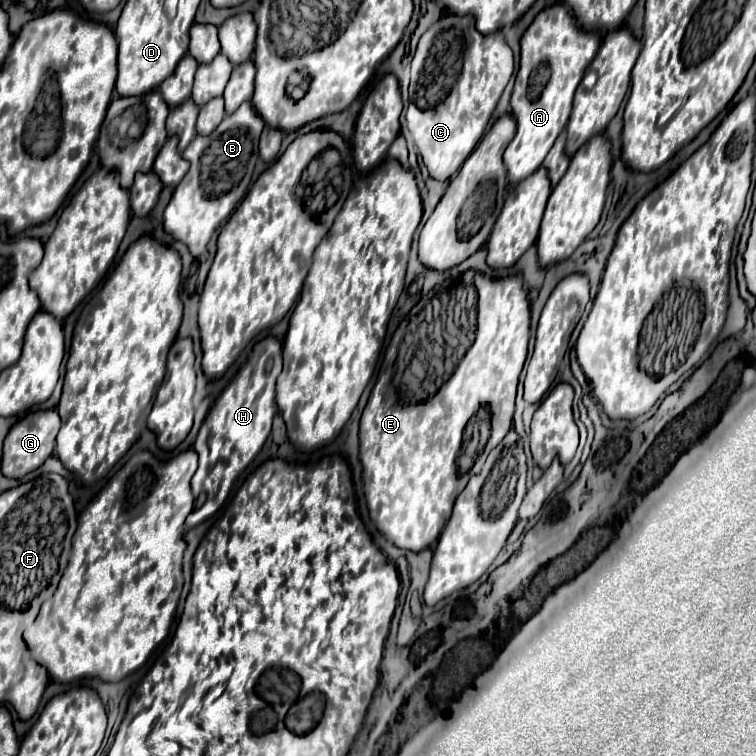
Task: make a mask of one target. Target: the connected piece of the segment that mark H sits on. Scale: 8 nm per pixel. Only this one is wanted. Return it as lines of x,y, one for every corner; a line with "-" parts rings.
268,335
254,345
242,369
236,373
232,383
222,391
222,395
208,411
194,443
200,461
190,483
194,493
194,509
186,517
186,529
192,529
194,525
202,523
222,507
236,477
262,449
266,437
270,435
272,417
276,413
274,383
280,369
282,369
282,343
276,337

